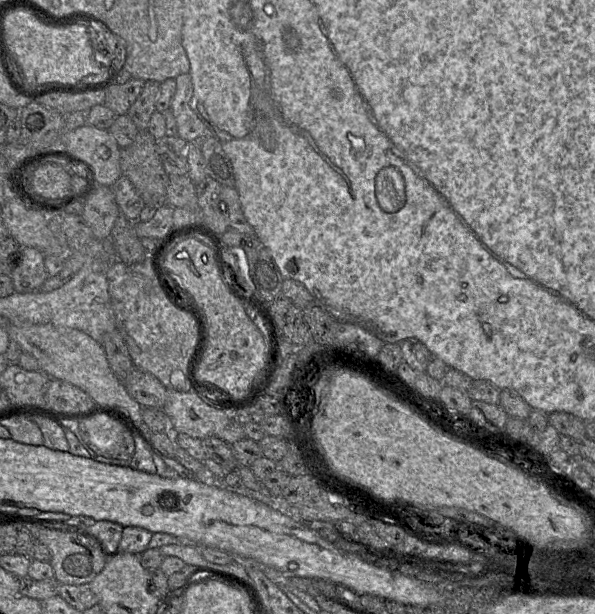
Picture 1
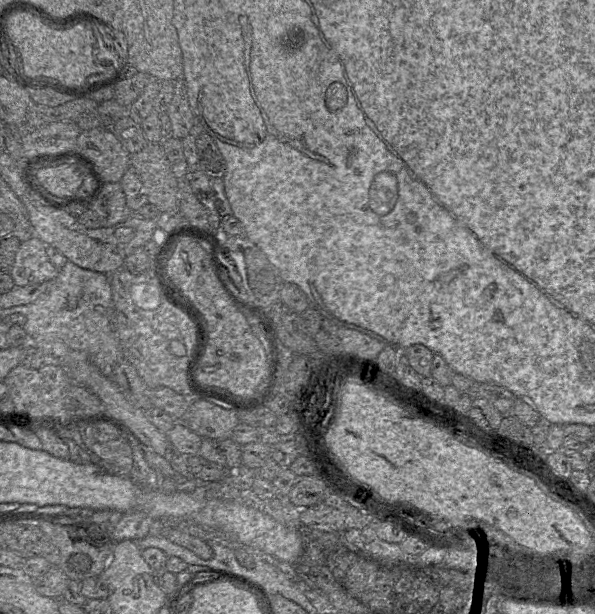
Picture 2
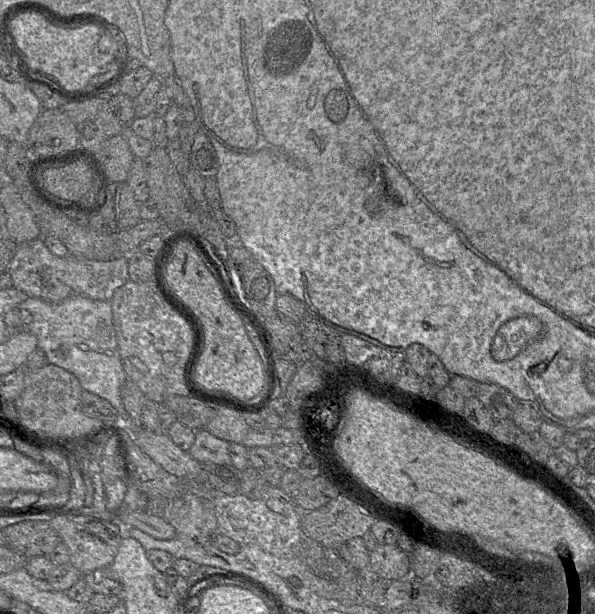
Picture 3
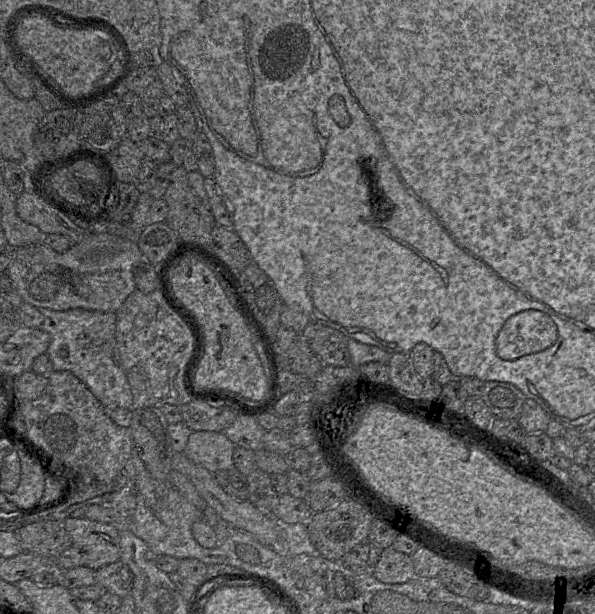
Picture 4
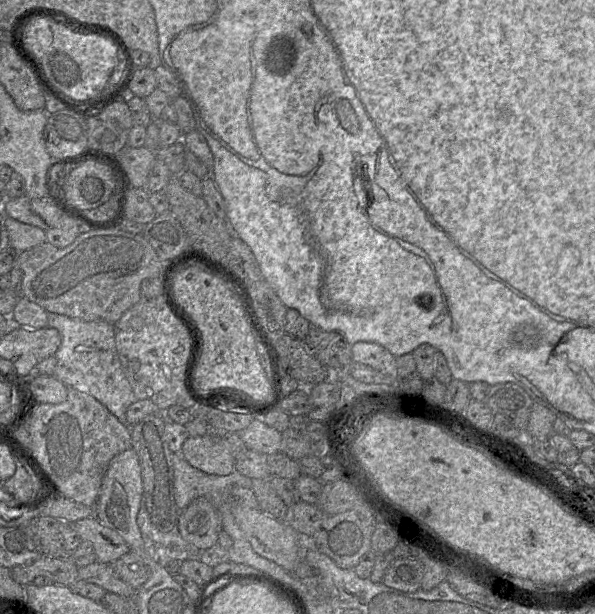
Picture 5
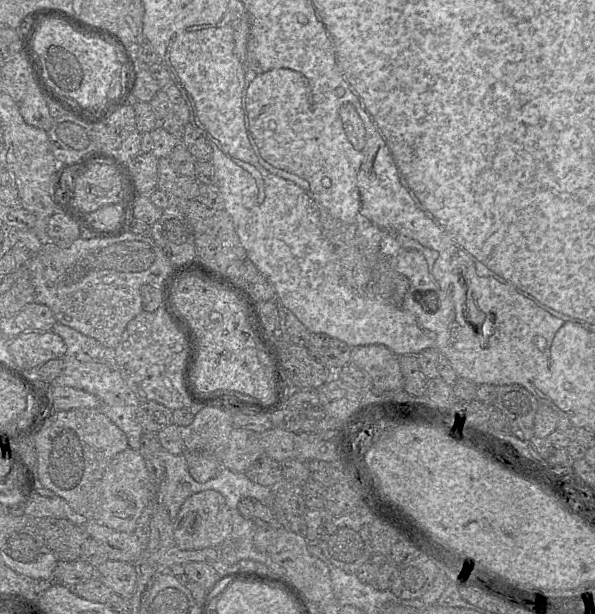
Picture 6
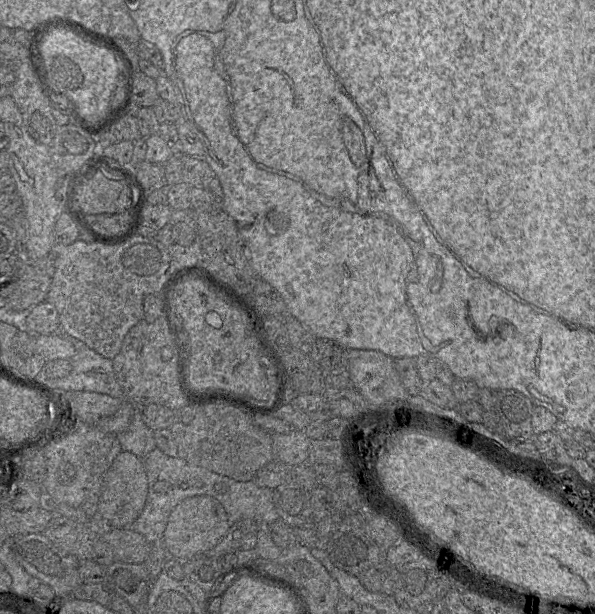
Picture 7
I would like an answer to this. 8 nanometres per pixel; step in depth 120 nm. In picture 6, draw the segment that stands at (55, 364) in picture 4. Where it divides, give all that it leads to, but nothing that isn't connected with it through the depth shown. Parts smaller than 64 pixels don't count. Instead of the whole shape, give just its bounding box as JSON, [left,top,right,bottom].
[48,322,144,450]

